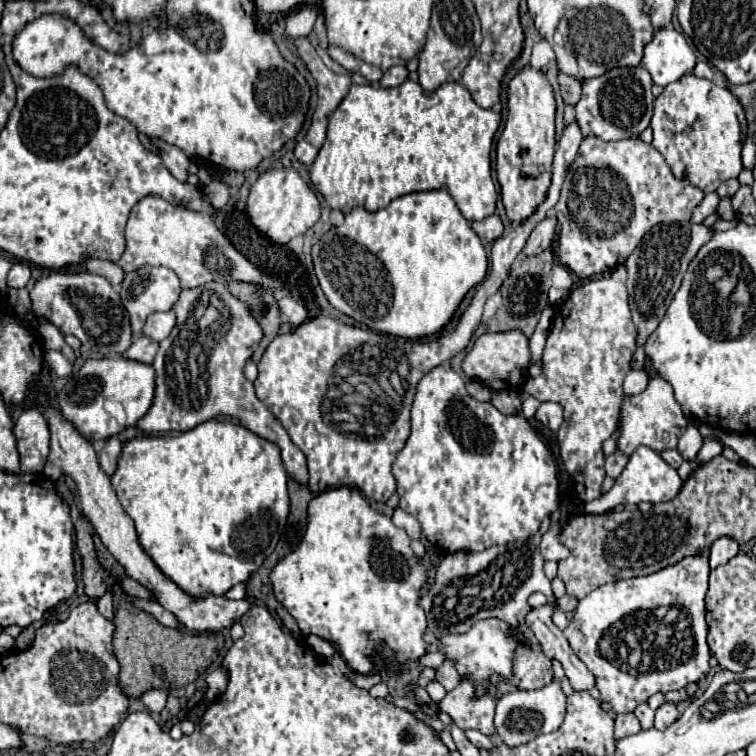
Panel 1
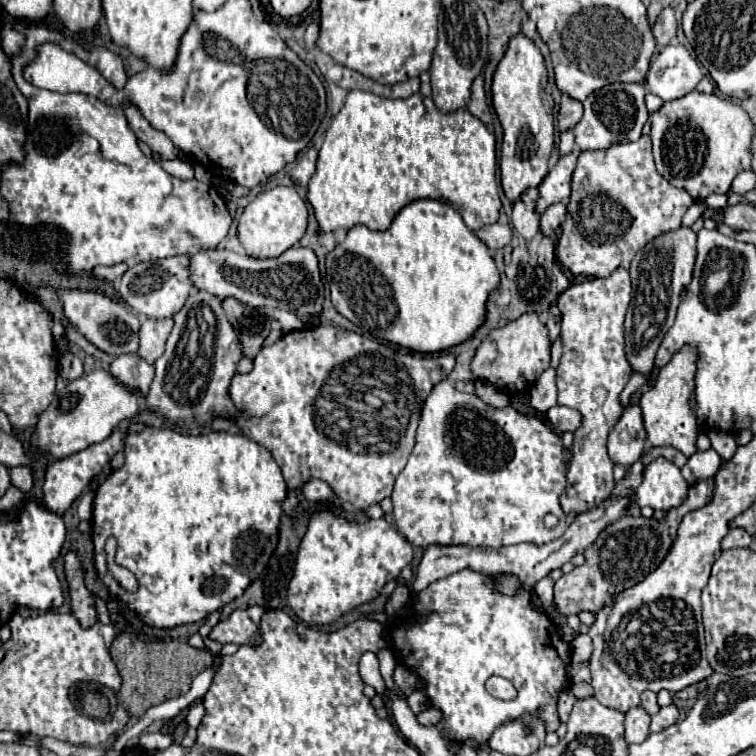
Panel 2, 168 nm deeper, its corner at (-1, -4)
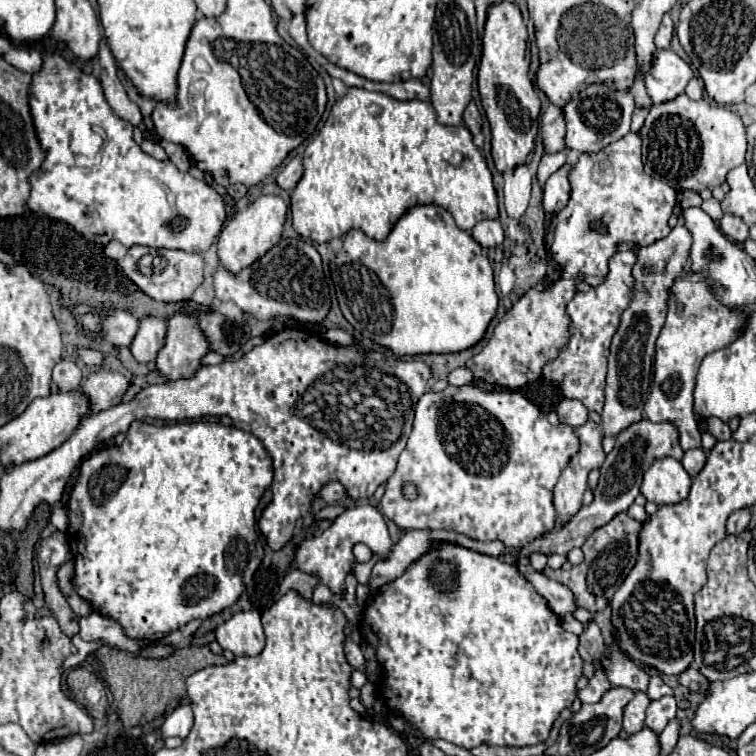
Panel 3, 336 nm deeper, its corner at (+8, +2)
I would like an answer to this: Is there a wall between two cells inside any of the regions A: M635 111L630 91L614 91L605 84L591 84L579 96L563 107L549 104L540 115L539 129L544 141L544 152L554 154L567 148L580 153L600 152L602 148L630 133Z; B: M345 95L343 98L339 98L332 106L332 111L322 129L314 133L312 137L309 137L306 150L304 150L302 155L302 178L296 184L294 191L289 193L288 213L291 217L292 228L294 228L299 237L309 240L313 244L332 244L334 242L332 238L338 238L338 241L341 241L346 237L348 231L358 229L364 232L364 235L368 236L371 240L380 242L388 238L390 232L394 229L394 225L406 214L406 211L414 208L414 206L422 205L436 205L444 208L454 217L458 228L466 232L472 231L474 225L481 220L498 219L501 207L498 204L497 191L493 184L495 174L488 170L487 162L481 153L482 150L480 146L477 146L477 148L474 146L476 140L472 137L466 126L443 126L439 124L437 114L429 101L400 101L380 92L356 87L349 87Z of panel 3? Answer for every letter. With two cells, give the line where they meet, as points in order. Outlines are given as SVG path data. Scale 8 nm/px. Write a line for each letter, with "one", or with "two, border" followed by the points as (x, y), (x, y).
A: two, border (562, 107), (561, 112), (565, 124), (564, 143), (567, 147)
B: one

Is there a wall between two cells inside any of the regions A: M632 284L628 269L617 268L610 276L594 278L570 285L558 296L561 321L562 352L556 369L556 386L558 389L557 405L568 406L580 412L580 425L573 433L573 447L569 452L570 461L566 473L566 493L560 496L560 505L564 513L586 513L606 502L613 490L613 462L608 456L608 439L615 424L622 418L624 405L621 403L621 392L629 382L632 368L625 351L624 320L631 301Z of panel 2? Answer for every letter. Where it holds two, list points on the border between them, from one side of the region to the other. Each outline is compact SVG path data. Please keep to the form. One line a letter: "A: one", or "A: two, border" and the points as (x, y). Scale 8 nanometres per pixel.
A: one

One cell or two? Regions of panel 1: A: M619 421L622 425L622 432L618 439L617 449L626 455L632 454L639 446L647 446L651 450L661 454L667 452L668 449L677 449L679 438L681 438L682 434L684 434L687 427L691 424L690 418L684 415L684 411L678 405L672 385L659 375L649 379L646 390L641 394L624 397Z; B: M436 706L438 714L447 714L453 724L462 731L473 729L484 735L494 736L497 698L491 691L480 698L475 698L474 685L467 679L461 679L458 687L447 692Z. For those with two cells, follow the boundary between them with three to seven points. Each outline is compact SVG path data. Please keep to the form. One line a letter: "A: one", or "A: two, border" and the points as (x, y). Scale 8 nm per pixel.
A: one
B: one

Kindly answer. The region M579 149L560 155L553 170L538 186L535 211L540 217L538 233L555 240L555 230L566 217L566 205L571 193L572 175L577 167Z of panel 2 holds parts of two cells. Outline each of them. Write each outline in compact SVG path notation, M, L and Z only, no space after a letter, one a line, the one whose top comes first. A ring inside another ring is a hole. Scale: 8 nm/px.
M579 149L560 155L553 170L547 174L545 180L538 186L538 198L535 211L538 217L557 203L569 203L572 175L577 167Z
M557 203L549 206L540 216L540 226L538 233L544 237L555 240L555 230L560 227L566 217L566 204Z

